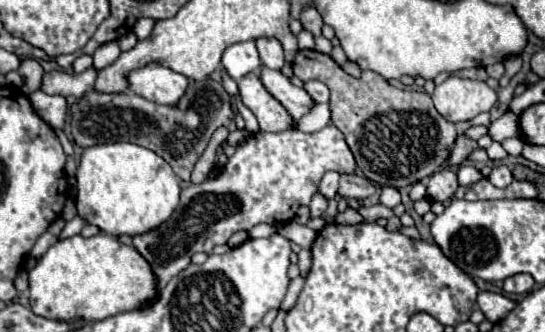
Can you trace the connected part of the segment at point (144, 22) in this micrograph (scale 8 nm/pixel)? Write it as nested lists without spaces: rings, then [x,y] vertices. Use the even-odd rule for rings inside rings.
[[[139,18],[139,22],[135,24],[133,32],[137,34],[137,38],[139,38],[139,40],[143,40],[143,38],[147,38],[147,36],[151,34],[153,24],[155,24],[155,20],[153,20],[153,18]]]

